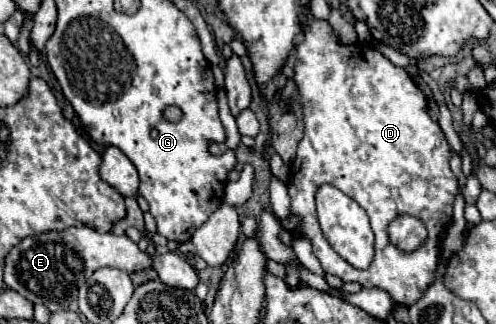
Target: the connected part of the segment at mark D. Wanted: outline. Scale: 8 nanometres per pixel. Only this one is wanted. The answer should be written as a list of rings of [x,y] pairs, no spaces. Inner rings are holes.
[[[313,20],[307,30],[303,42],[297,46],[295,54],[295,84],[301,94],[301,106],[305,116],[305,134],[299,142],[297,156],[291,162],[291,180],[289,180],[289,196],[291,196],[291,212],[289,216],[301,218],[297,234],[307,238],[313,246],[313,254],[321,262],[327,274],[339,276],[343,282],[359,282],[363,288],[383,288],[391,294],[395,304],[411,306],[415,304],[423,292],[435,282],[435,270],[439,260],[439,244],[445,228],[453,216],[453,200],[457,196],[457,178],[449,168],[451,148],[437,120],[429,116],[425,94],[415,86],[409,74],[391,64],[379,50],[371,44],[343,44],[339,36],[331,28],[327,20]],[[331,184],[339,188],[343,194],[351,196],[369,216],[371,228],[375,232],[375,258],[369,268],[359,270],[345,262],[326,241],[316,212],[315,192],[319,186]],[[399,214],[419,218],[427,228],[425,244],[421,244],[413,252],[403,252],[391,244],[387,226]]]

